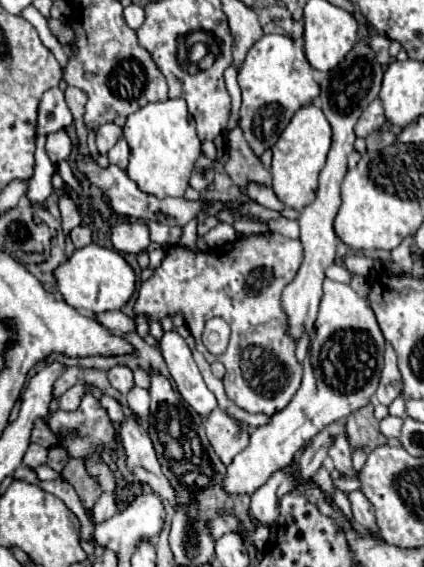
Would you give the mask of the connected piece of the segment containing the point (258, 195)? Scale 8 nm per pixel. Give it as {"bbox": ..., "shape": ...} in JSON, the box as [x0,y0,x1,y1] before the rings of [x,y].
{"bbox":[247,184,285,212],"shape":[[[249,184],[247,194],[249,194],[251,200],[259,202],[265,208],[271,208],[271,210],[277,210],[277,212],[281,212],[285,208],[285,204],[273,194],[271,188],[265,188],[265,186],[259,186],[259,184]]]}

